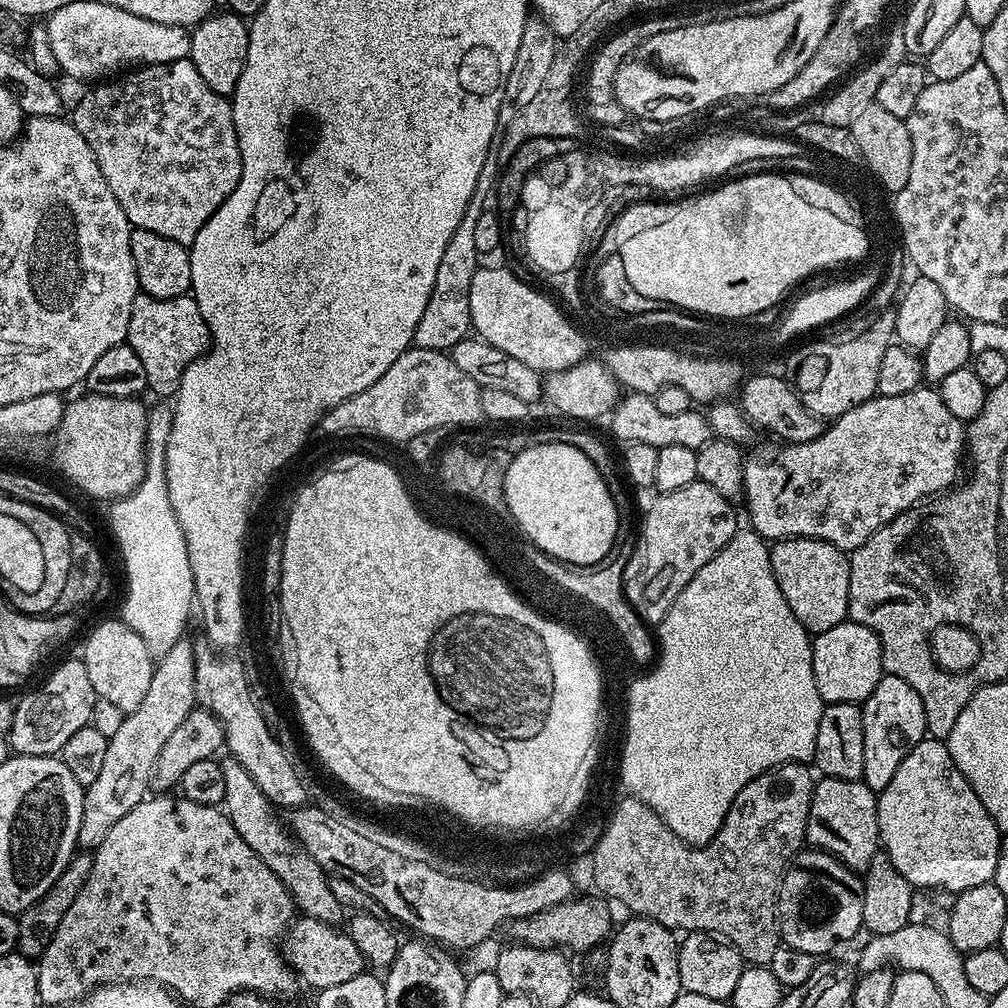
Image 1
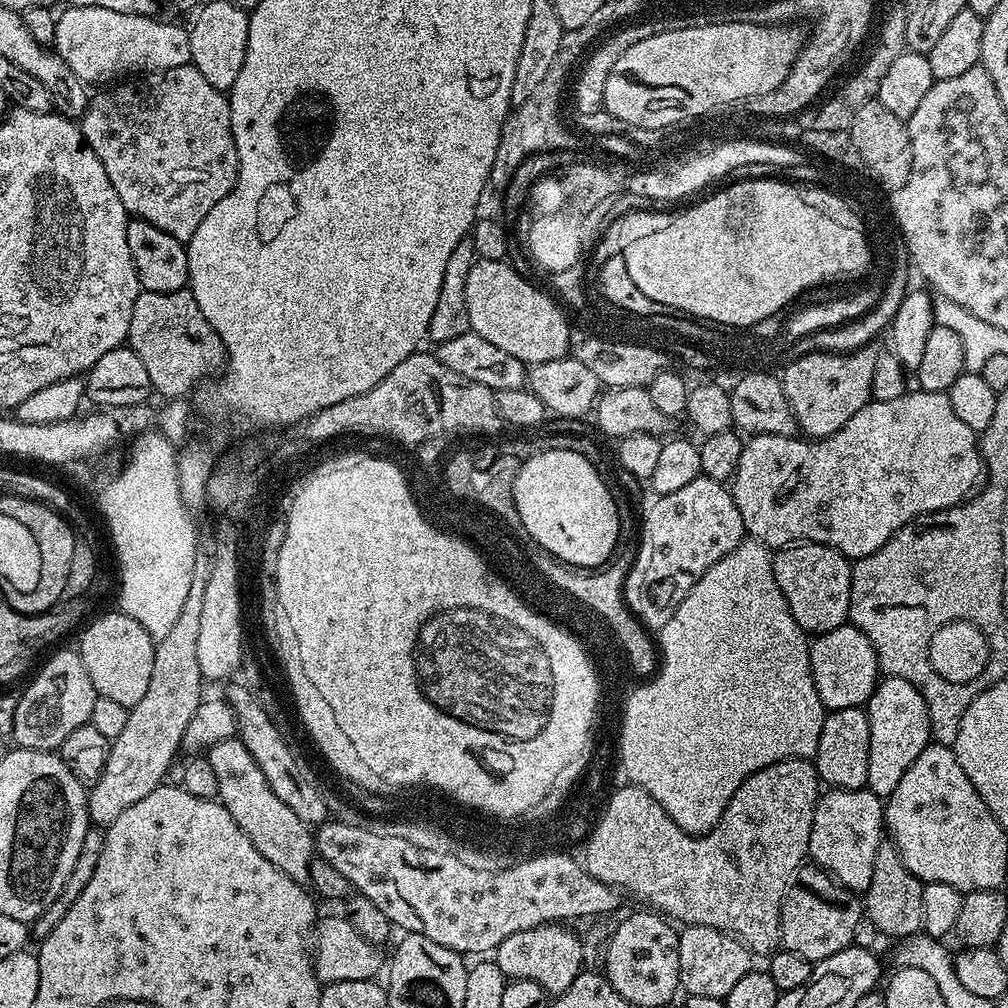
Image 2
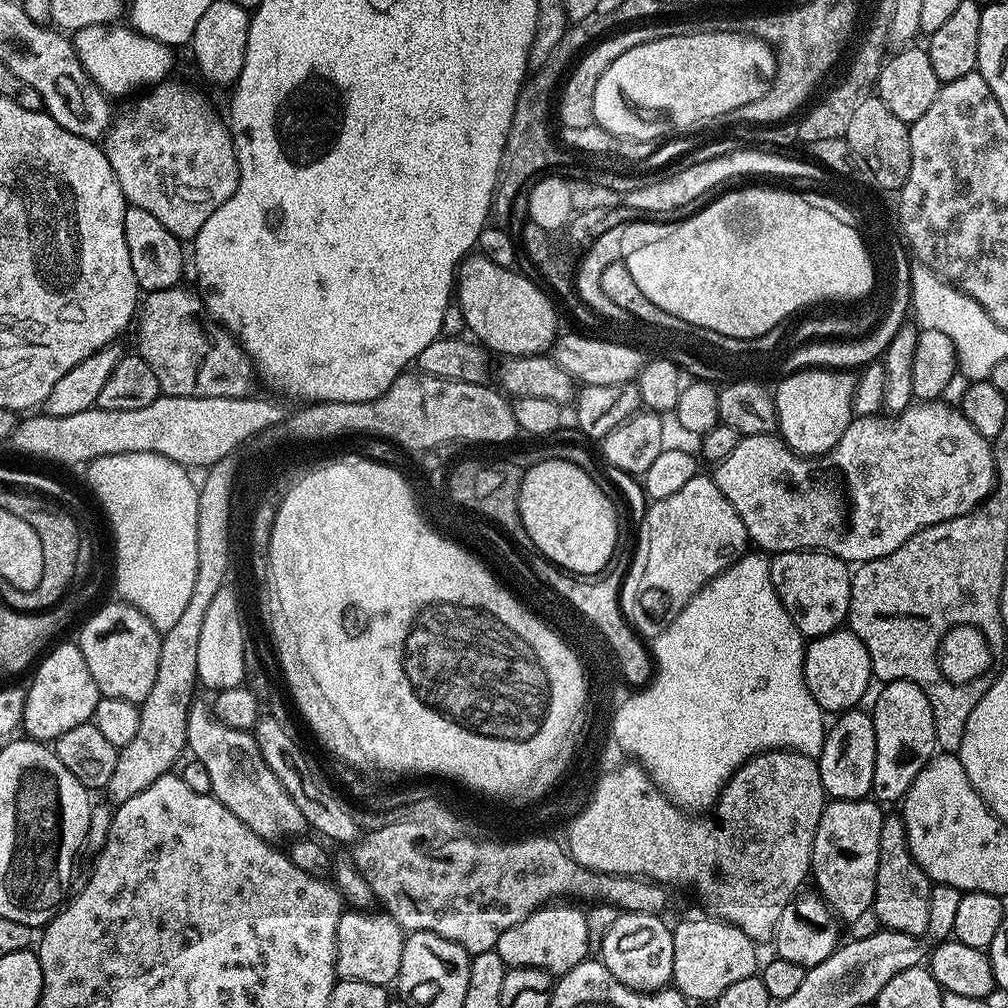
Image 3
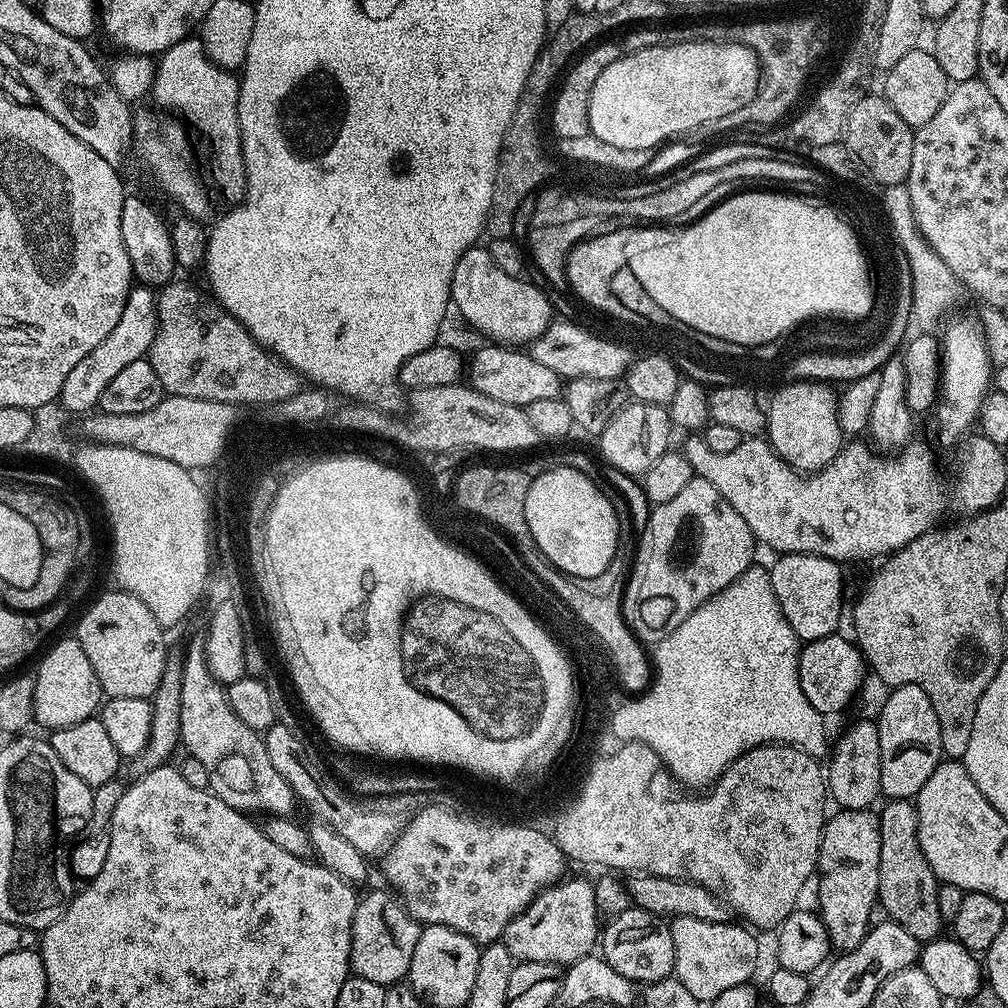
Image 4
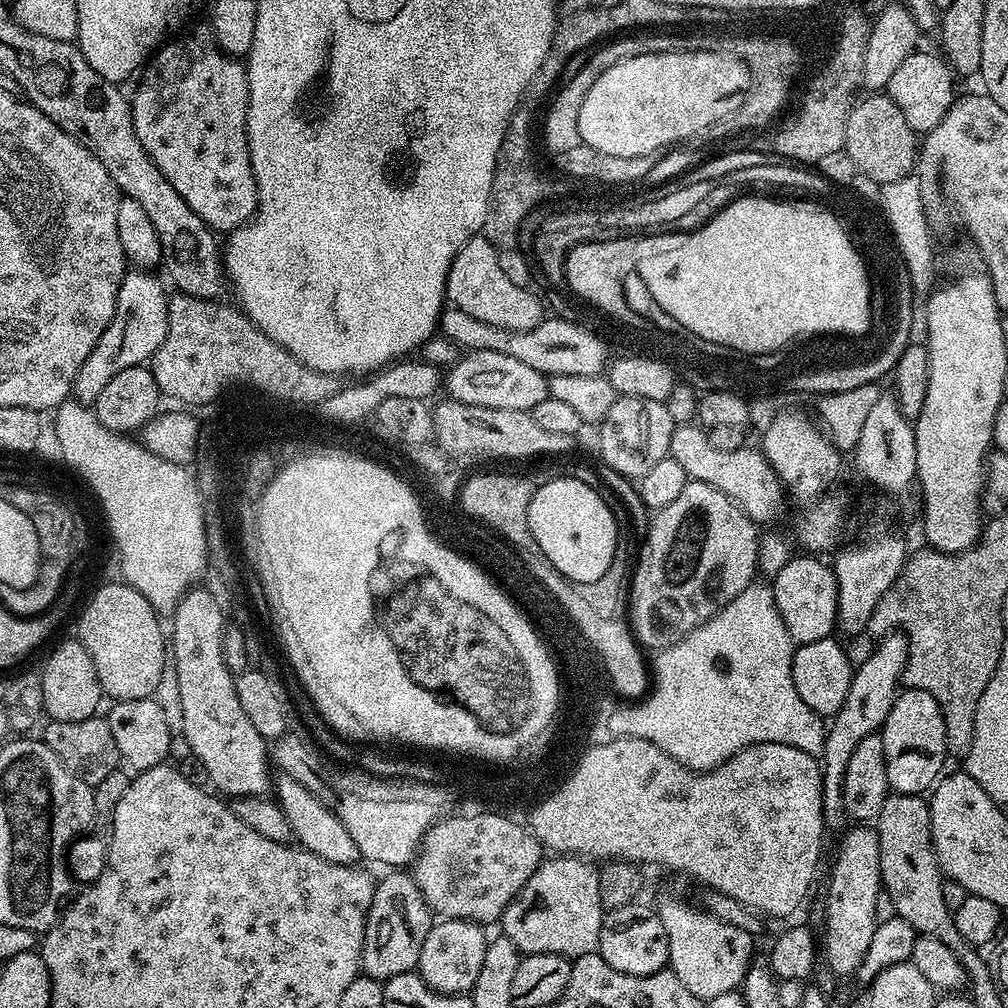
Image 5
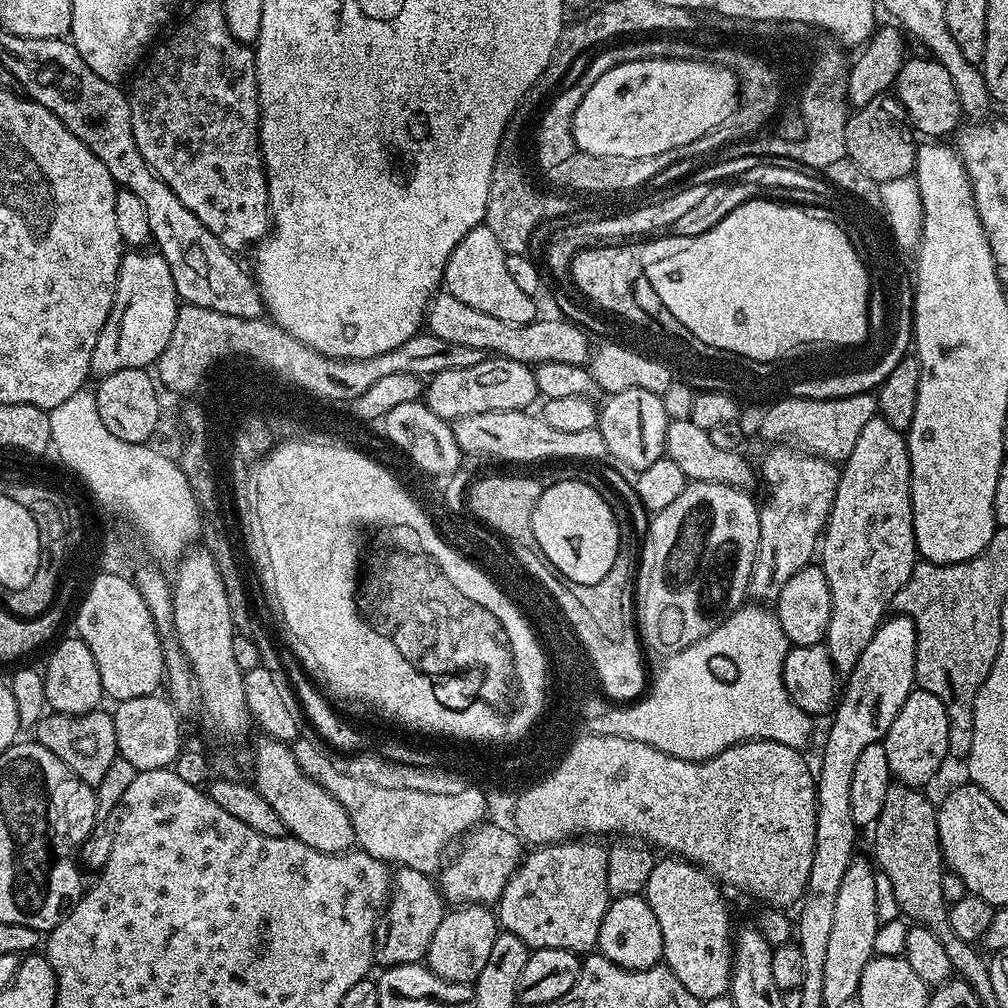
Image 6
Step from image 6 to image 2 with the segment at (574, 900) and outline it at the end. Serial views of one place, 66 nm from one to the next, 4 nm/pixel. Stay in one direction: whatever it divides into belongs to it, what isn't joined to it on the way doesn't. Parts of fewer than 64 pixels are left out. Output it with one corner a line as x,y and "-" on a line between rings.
560,922
539,924
537,928
530,930
518,930
518,934
510,934
494,950
494,959
498,970
508,980
529,980
538,982
542,990
549,997
561,996
566,990
570,990
570,982
578,978
578,974
584,968
582,962
582,942
577,933
572,933
571,927

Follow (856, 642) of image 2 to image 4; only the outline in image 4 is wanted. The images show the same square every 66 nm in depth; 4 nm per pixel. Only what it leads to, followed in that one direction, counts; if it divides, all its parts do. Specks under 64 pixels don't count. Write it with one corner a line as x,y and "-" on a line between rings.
841,634
807,641
800,649
800,685
810,706
822,714
840,712
857,699
860,684
866,675
866,661
851,639

